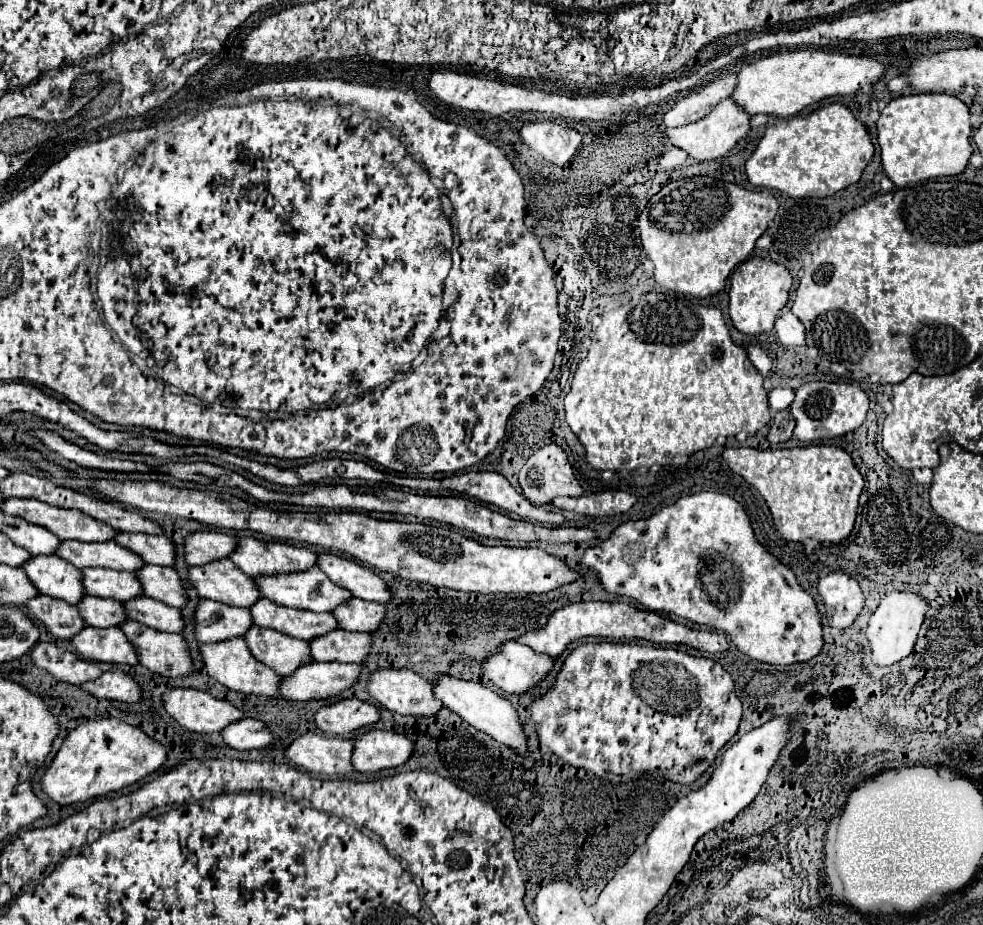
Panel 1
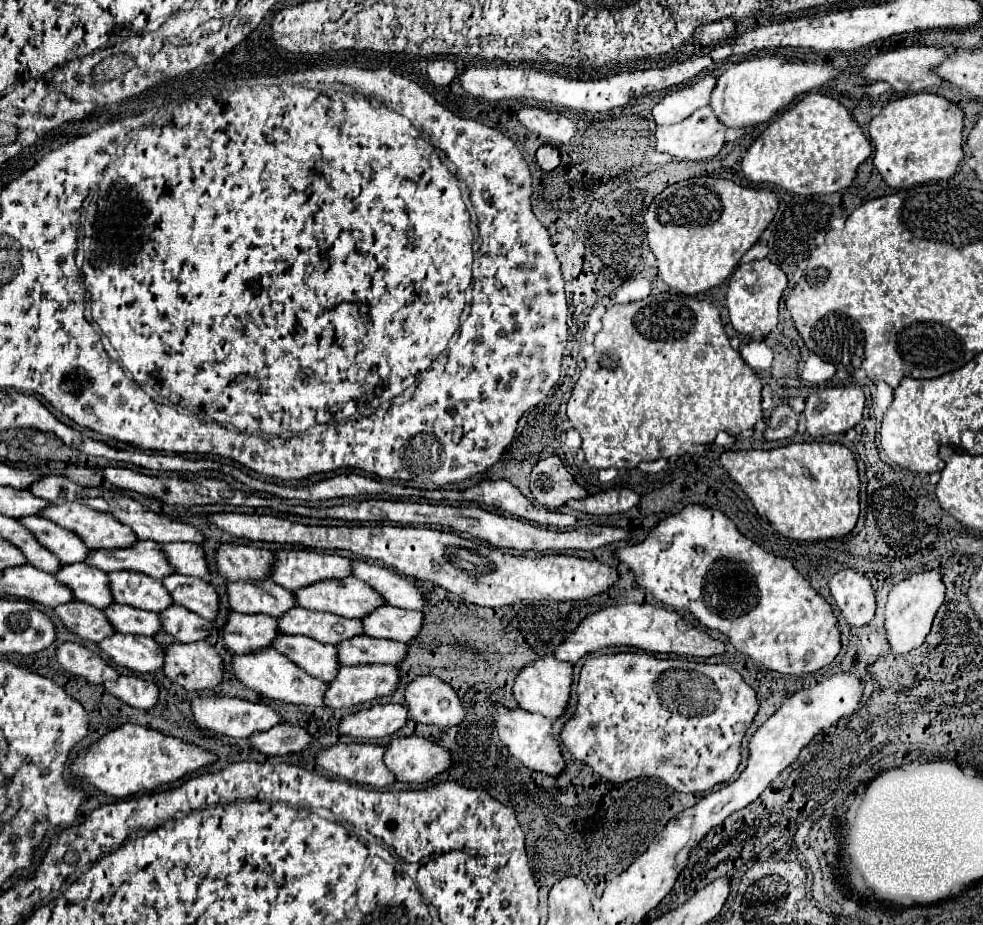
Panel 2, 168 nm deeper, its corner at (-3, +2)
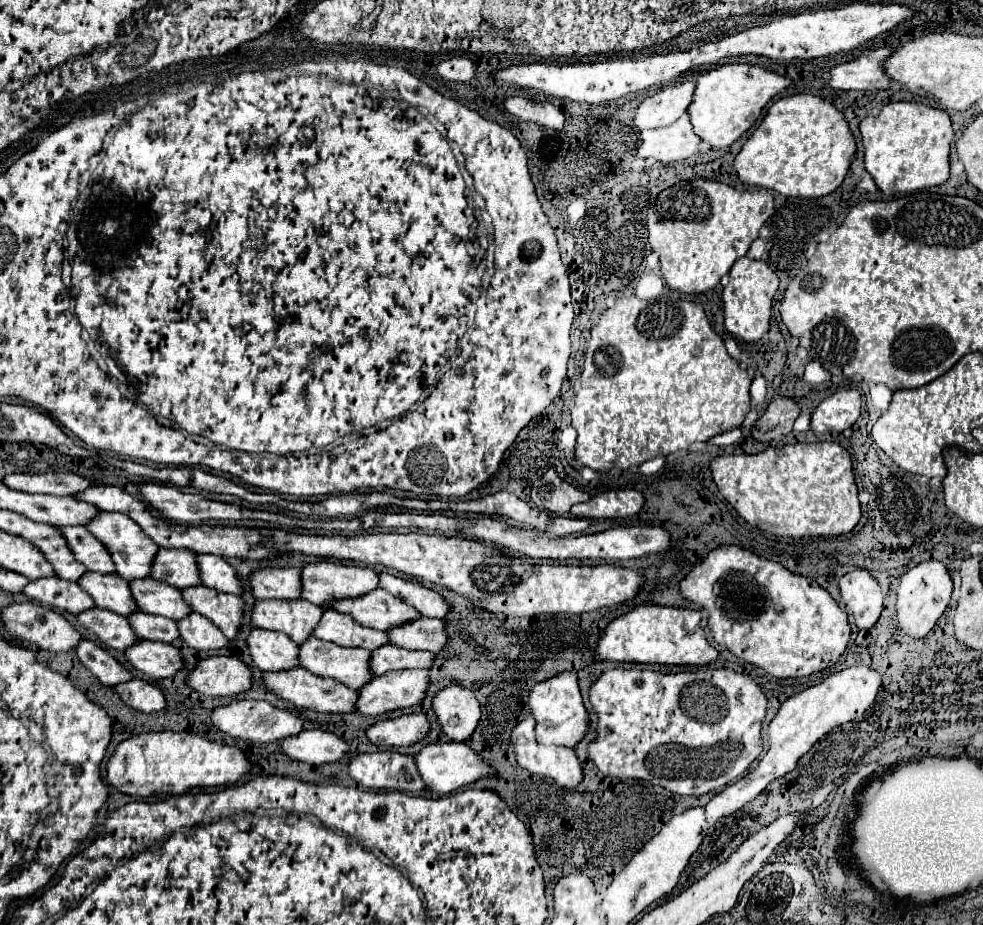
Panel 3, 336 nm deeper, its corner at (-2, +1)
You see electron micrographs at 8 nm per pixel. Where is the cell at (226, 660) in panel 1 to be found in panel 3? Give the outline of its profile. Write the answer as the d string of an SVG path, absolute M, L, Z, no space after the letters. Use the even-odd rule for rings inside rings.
M297 668L297 670L287 670L287 672L277 672L277 674L265 674L265 686L277 694L279 698L295 704L297 708L309 708L315 712L333 712L333 714L347 714L347 712L355 712L355 704L357 704L357 692L347 688L345 684L333 680L333 678L321 678L311 674L305 668Z

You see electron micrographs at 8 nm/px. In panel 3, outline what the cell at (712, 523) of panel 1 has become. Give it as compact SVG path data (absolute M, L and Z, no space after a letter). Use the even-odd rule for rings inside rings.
M721 546L709 552L707 558L699 558L699 564L693 566L679 586L687 600L695 604L705 602L705 608L709 610L709 628L717 644L725 646L737 658L763 668L775 678L809 676L835 664L851 636L847 612L841 610L831 594L815 580L797 576L777 562L765 560L737 546Z

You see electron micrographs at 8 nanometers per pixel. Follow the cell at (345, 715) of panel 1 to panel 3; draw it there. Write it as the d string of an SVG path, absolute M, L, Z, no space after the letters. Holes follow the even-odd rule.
M407 714L391 720L381 720L367 730L367 738L379 748L405 748L423 740L431 730L425 714Z

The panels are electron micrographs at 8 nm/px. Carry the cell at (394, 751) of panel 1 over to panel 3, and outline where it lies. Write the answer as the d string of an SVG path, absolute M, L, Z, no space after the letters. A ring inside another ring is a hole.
M465 742L429 744L415 756L415 764L417 764L417 770L419 770L421 778L425 780L425 784L441 796L451 794L467 784L473 784L481 778L489 778L495 774L495 768L489 766L489 762L485 762L485 758L481 754L477 754L475 750L471 750Z

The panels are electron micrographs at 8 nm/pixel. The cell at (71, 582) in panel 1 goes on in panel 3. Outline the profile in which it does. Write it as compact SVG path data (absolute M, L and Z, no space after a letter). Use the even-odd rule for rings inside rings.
M89 572L85 574L85 578L81 578L79 586L91 594L99 608L109 608L121 616L129 616L139 610L129 582L125 582L125 578L121 578L119 574Z

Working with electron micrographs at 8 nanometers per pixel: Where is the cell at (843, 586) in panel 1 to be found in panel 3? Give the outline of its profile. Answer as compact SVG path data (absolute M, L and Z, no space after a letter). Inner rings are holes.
M855 570L841 578L839 588L841 598L847 610L855 616L857 626L861 630L875 626L883 610L883 592L877 580L865 570Z

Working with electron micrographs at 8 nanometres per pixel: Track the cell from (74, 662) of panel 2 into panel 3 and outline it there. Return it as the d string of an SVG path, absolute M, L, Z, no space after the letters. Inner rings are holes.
M83 640L77 646L77 656L81 664L91 670L103 686L117 686L133 678L133 674L123 664L119 664L105 648L101 648L93 640Z

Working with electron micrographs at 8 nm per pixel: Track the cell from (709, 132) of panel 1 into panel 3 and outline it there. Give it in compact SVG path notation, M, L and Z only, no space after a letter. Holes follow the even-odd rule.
M685 114L667 128L655 128L655 130L643 130L641 144L637 148L639 158L655 158L663 164L685 160L693 154L697 154L699 138L693 136L693 128L689 126L689 120Z

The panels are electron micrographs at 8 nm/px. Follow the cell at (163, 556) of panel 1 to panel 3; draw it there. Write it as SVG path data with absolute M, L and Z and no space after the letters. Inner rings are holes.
M197 554L197 564L201 570L201 580L205 586L215 588L219 592L243 594L243 582L239 580L237 572L221 558L221 556L207 556L207 554Z

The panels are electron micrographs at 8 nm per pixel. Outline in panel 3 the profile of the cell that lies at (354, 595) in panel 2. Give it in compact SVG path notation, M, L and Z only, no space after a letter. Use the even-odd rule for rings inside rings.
M373 590L373 594L365 594L365 598L353 598L353 602L335 602L333 610L349 614L359 624L375 630L391 630L421 618L413 606L405 604L387 590Z

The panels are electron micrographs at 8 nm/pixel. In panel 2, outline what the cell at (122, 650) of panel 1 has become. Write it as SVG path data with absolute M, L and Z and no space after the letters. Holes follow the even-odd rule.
M112 633L98 643L100 651L108 655L116 665L128 667L134 673L154 673L162 669L162 649L146 635L124 635Z

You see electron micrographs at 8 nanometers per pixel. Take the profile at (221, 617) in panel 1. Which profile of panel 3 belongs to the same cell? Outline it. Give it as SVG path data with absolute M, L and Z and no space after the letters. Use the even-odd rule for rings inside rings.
M253 628L247 646L255 666L265 672L293 670L299 666L299 648L285 634Z

